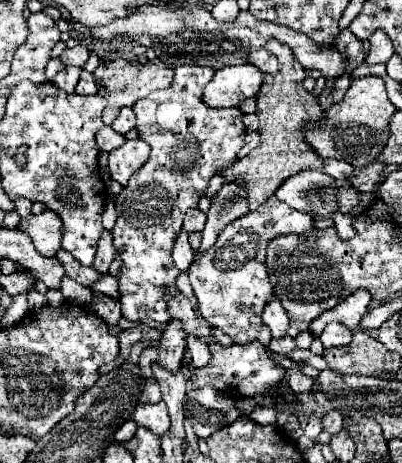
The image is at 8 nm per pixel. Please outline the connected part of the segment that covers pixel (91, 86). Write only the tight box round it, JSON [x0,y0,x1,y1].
[76,69,96,95]

